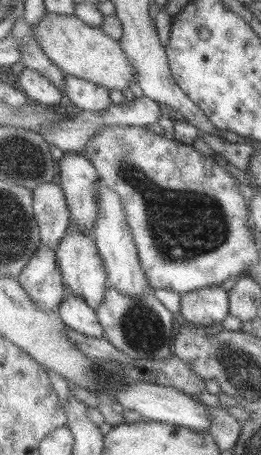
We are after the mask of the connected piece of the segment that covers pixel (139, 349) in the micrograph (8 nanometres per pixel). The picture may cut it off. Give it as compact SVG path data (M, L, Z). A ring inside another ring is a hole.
M108 284L105 299L96 311L105 327L105 337L133 359L162 360L173 355L174 311L166 308L155 289L143 295L129 295Z

